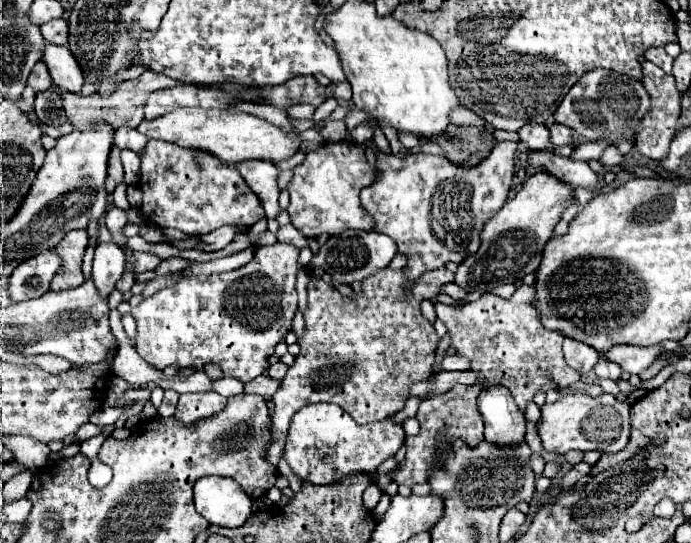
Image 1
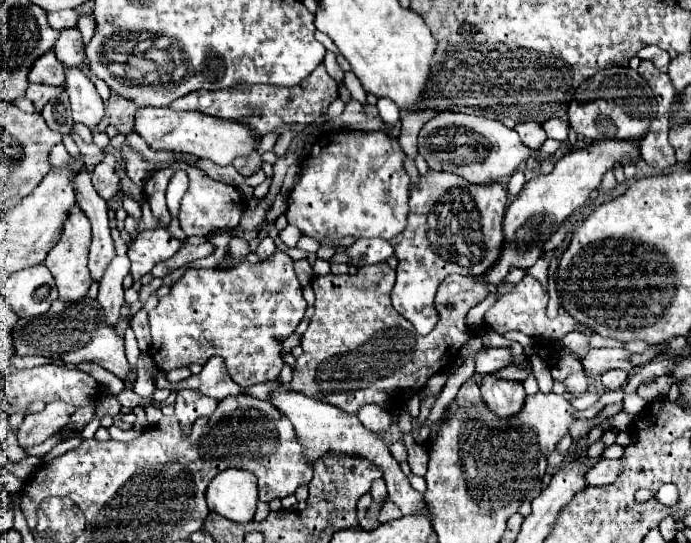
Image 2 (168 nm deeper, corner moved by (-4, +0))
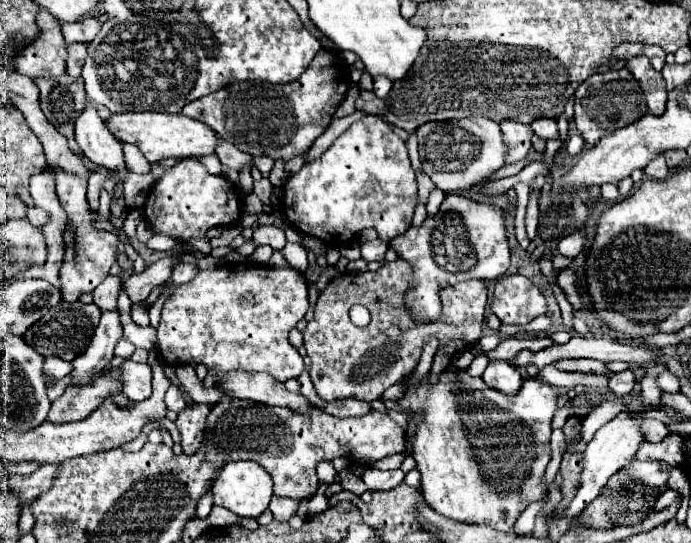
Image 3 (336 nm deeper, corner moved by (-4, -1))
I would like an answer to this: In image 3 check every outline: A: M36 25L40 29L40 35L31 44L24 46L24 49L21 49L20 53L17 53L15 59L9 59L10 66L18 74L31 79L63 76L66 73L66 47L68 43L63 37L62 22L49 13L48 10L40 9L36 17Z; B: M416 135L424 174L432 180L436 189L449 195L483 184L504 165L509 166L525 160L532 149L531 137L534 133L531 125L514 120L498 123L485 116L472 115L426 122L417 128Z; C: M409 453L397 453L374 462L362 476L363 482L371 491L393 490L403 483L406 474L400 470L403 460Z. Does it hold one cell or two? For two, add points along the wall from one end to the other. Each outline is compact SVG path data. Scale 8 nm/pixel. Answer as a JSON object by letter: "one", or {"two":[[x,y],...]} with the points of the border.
{"A":"one","B":{"two":[[500,123],[499,129],[505,145],[505,164]]},"C":{"two":[[372,466],[383,470],[399,469]]}}

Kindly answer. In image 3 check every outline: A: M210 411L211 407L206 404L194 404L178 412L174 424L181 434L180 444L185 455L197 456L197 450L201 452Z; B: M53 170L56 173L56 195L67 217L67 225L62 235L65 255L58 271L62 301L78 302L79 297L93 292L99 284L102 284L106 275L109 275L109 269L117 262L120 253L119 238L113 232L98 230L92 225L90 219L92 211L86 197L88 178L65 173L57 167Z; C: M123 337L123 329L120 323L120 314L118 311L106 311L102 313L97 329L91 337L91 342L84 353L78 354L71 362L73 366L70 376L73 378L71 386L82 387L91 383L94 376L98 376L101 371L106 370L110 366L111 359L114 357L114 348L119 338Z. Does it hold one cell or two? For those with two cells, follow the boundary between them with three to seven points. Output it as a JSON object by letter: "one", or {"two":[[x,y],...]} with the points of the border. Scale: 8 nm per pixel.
{"A":"one","B":"one","C":"one"}

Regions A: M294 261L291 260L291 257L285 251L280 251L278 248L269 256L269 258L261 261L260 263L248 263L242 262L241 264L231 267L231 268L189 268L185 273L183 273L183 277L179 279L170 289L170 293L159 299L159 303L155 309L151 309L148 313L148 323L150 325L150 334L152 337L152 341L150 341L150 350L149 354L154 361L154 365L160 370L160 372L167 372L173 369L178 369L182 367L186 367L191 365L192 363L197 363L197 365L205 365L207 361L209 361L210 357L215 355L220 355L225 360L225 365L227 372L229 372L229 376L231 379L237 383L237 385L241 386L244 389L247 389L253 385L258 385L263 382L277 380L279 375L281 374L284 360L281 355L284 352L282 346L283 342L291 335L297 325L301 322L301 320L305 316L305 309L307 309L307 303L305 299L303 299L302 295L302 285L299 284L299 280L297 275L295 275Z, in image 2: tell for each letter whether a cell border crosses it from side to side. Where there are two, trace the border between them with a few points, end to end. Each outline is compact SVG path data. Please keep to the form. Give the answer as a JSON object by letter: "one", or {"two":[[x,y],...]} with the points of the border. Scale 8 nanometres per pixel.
{"A":"one"}

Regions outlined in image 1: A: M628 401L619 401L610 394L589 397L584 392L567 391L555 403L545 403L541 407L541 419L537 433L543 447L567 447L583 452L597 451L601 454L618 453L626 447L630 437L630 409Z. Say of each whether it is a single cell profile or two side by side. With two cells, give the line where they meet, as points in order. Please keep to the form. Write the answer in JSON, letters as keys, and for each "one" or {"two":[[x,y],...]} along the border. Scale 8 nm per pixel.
{"A":"one"}

